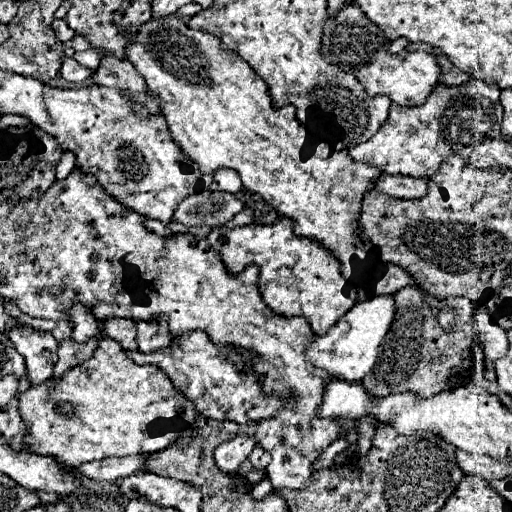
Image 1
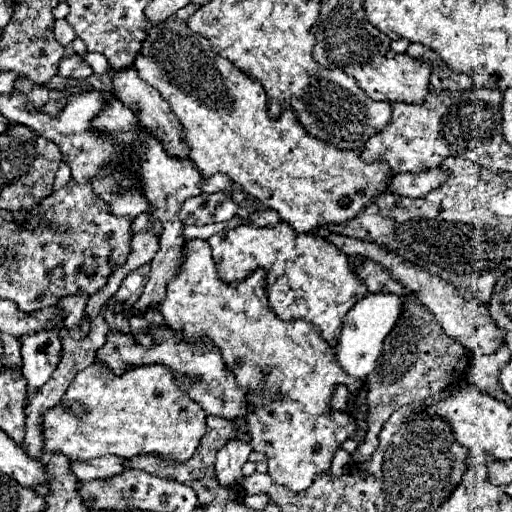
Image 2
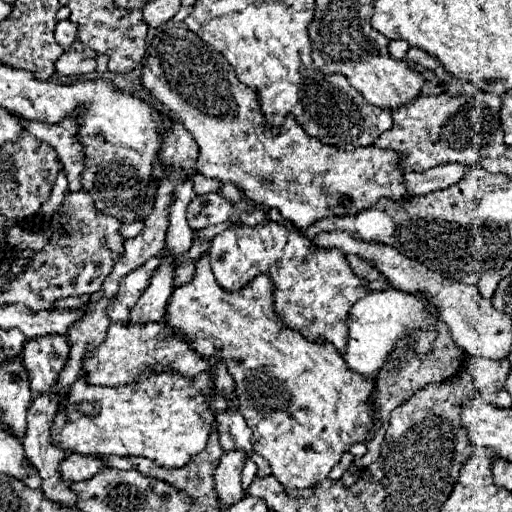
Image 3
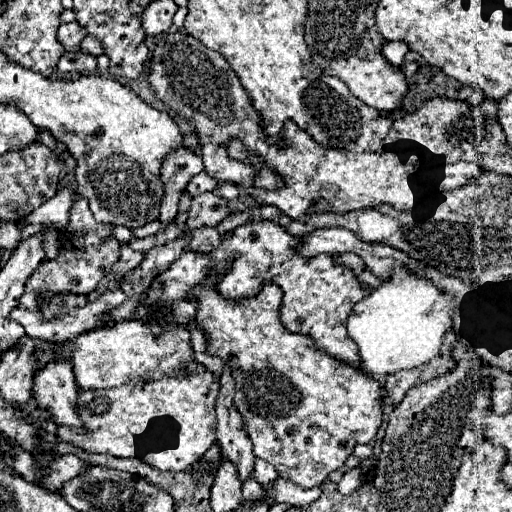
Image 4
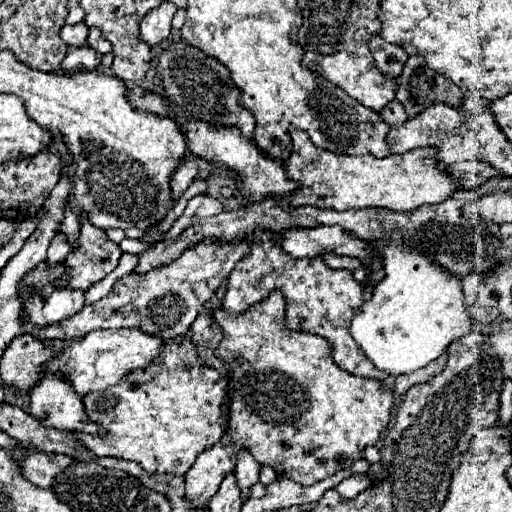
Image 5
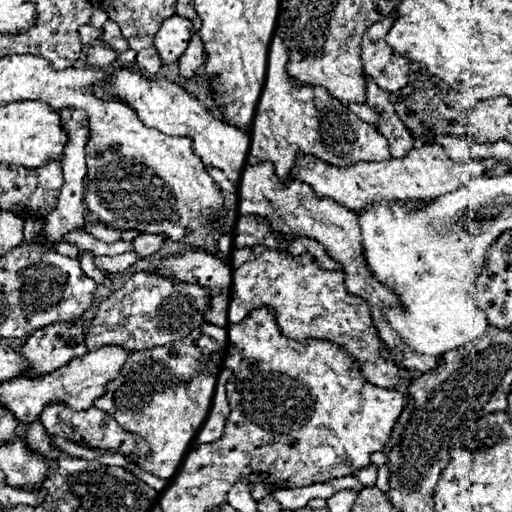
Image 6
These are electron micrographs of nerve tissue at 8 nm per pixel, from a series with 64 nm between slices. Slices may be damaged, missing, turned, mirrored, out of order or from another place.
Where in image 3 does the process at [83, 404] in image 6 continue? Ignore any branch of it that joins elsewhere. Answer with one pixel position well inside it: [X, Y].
[129, 349]

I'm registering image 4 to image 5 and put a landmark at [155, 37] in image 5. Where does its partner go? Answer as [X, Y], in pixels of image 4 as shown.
[155, 37]

